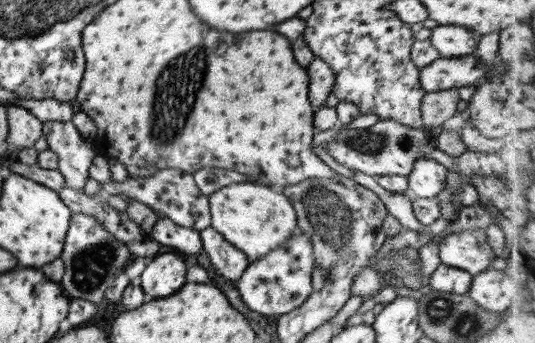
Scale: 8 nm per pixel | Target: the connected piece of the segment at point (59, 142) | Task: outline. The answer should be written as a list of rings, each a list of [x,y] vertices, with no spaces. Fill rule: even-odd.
[[[70,122],[41,123],[48,150],[57,157],[57,170],[62,174],[65,186],[81,190],[88,179],[88,167],[95,157],[90,141],[78,134]]]

